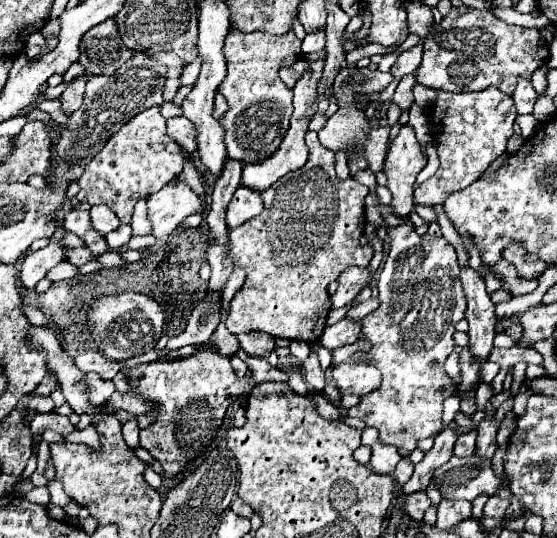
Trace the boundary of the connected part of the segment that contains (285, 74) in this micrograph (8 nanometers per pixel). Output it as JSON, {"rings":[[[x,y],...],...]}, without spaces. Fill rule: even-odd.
{"rings":[[[299,58],[299,60],[297,60],[297,62],[293,62],[291,66],[283,66],[283,68],[279,70],[279,78],[285,82],[285,86],[293,88],[293,86],[295,86],[295,82],[299,80],[299,76],[301,76],[307,68],[309,68],[307,60]]]}

